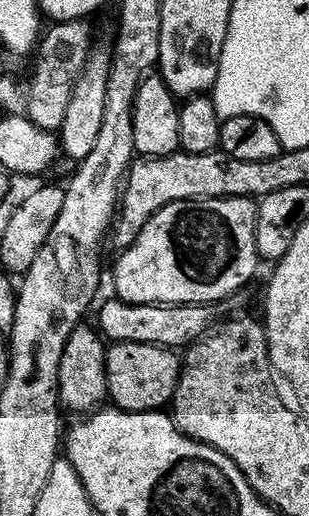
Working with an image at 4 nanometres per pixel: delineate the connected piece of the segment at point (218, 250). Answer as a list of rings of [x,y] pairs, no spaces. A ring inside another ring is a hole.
[[[207,197],[206,199],[186,199],[185,201],[175,201],[166,203],[138,231],[134,243],[130,243],[125,249],[119,250],[120,258],[116,261],[116,266],[112,269],[112,281],[116,284],[115,296],[119,300],[131,305],[208,305],[212,301],[220,301],[223,297],[228,297],[231,293],[236,293],[252,276],[256,273],[258,258],[254,247],[254,223],[256,222],[256,201],[251,197]]]

